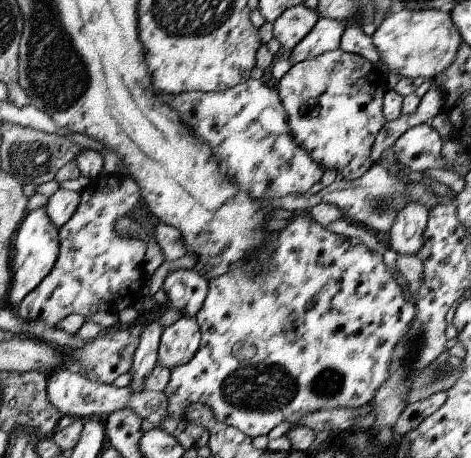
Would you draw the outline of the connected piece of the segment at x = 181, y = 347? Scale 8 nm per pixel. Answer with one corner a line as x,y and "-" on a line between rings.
183,316
164,328
158,351
158,364
164,370
186,364
200,344
200,329
195,317

